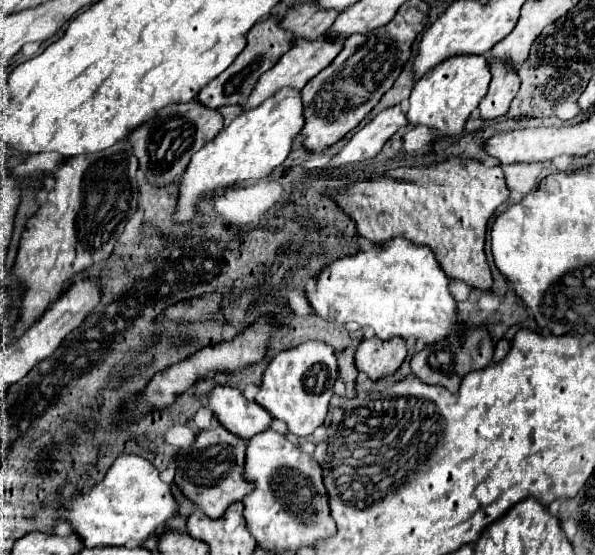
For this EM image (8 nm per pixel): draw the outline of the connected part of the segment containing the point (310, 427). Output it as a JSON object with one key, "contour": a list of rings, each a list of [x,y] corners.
{"contour":[[[307,341],[293,349],[277,353],[263,373],[259,393],[253,397],[273,419],[279,419],[287,425],[287,431],[297,437],[311,435],[329,409],[329,399],[333,397],[333,383],[337,379],[337,361],[335,353],[323,341]]]}

